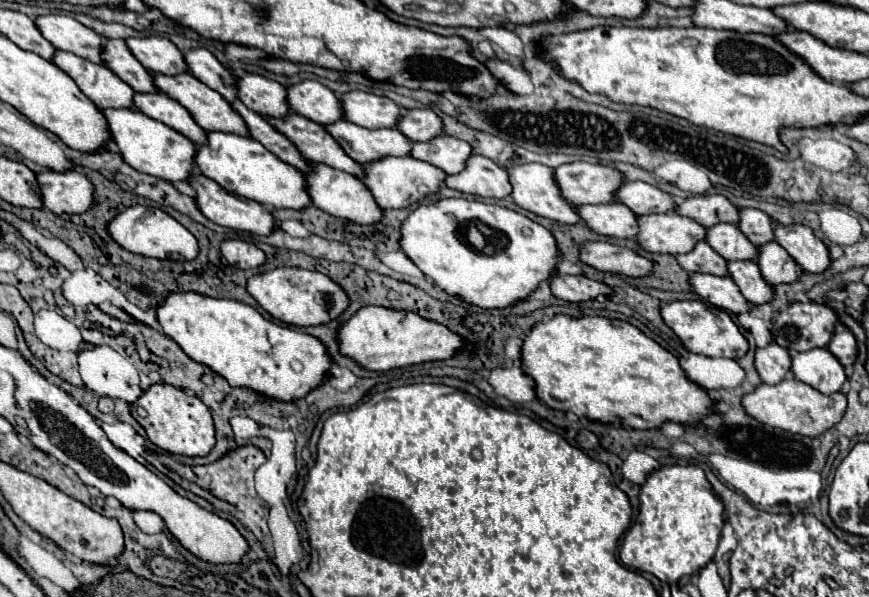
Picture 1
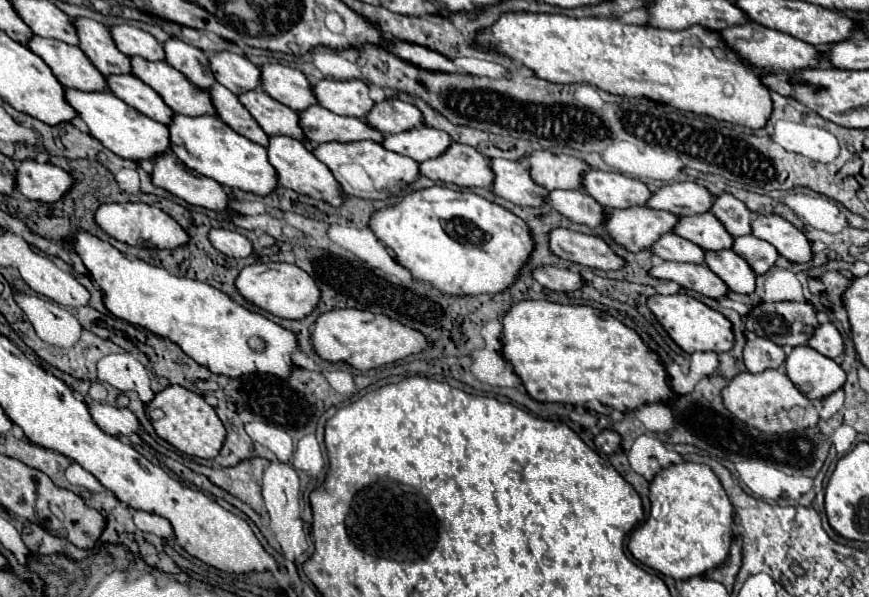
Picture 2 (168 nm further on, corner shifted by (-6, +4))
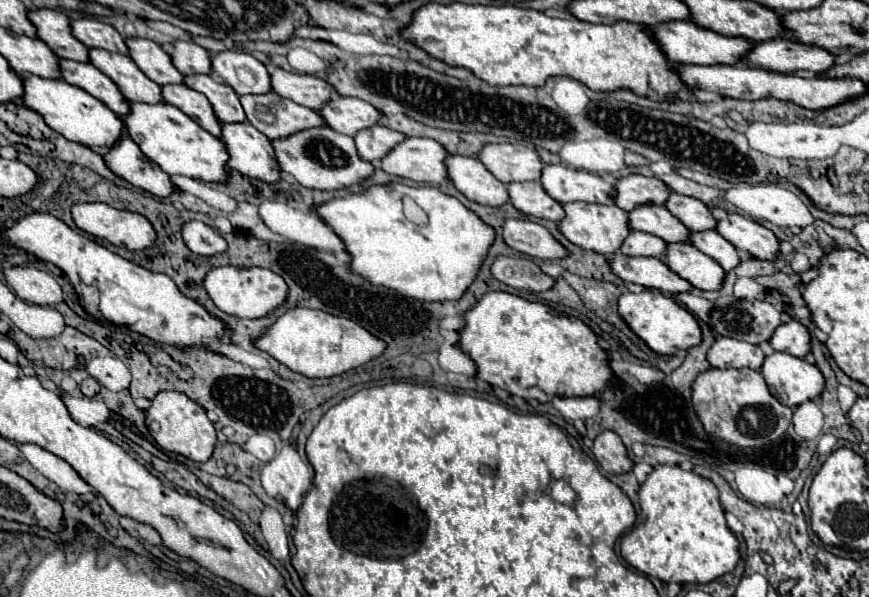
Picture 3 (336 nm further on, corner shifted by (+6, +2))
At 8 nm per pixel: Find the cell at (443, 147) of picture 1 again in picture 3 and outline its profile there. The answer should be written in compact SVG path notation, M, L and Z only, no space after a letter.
M384 125L366 127L354 135L358 157L362 157L362 161L370 161L370 163L380 161L400 141L404 141L404 135L398 131L392 131Z

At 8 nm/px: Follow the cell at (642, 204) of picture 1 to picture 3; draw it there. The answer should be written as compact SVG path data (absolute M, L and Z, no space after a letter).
M544 165L540 175L540 185L558 203L584 201L598 205L612 205L614 187L602 177L578 171L566 165Z

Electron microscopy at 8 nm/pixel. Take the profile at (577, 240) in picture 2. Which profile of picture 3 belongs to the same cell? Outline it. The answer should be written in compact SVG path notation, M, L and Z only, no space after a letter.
M506 219L502 225L502 239L514 251L540 259L560 259L568 251L538 223L524 219Z

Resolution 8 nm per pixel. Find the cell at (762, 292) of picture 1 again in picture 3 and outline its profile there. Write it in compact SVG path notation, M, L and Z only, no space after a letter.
M688 243L668 245L664 253L664 265L670 271L678 273L678 277L690 281L692 287L704 291L720 289L726 275L724 269L714 259L710 259L708 255L704 255L702 251Z

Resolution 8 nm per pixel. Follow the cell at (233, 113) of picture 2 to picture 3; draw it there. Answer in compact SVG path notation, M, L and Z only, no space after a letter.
M162 85L162 101L178 107L208 133L220 135L220 121L214 117L212 105L202 93L186 85Z

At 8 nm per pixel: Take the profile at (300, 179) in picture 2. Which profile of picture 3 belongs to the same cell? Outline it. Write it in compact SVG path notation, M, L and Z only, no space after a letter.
M222 123L218 137L228 151L228 169L236 169L242 175L276 183L280 179L280 167L274 159L270 139L254 129L250 123Z

